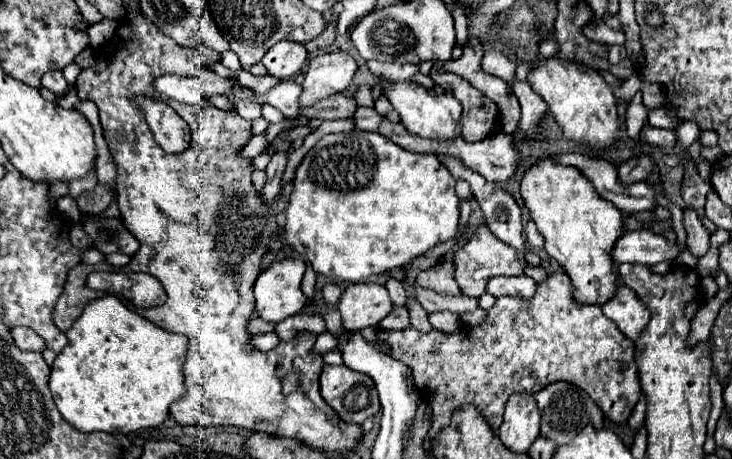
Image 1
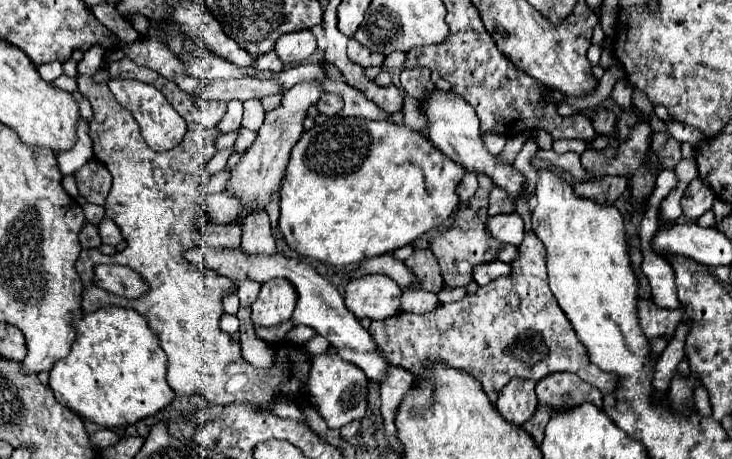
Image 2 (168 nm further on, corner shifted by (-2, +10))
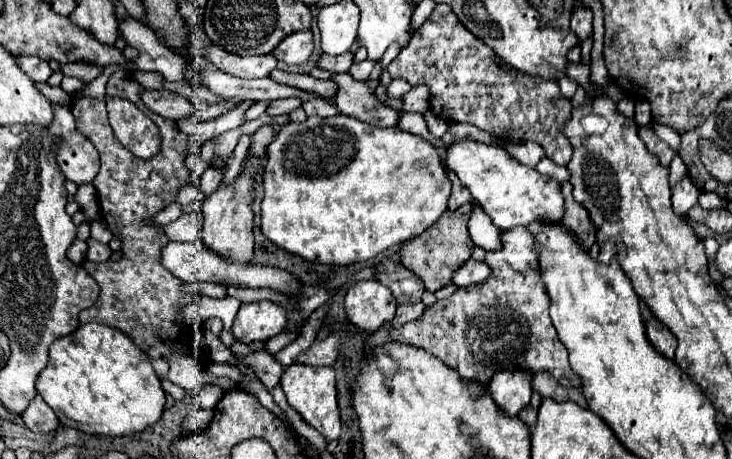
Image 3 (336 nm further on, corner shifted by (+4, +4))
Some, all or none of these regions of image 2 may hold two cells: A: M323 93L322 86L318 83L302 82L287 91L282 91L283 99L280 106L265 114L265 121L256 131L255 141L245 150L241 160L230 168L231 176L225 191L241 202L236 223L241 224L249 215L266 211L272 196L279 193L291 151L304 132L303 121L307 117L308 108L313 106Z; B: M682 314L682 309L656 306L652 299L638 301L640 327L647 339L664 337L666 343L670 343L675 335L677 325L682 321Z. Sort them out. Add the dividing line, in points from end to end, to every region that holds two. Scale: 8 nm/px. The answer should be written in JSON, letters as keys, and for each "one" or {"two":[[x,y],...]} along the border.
{"A":"one","B":"one"}

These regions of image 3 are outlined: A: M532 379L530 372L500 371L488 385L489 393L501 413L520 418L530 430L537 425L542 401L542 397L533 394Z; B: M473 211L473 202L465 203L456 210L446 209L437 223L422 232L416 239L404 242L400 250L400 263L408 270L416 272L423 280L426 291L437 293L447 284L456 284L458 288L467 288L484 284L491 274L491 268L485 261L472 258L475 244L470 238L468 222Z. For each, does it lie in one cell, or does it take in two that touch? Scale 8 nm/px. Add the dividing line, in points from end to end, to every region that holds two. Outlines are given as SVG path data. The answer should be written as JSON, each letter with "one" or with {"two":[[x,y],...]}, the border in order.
{"A":{"two":[[533,394],[528,405],[519,416]]},"B":{"two":[[471,256],[452,274],[452,282]]}}

